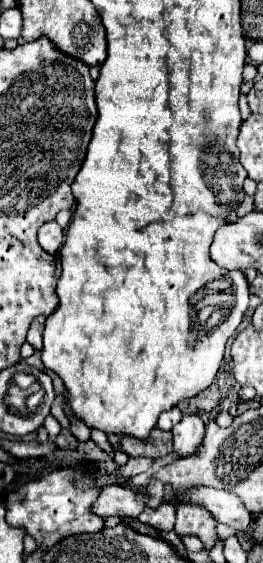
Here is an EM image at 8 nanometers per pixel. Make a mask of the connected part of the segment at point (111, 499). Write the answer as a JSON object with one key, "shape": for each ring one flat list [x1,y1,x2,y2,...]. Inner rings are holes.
{"shape":[[108,485,102,489,100,497,92,505,96,515,118,515,118,517,138,517,140,511,148,509,148,491,138,489,124,489,118,485]]}

